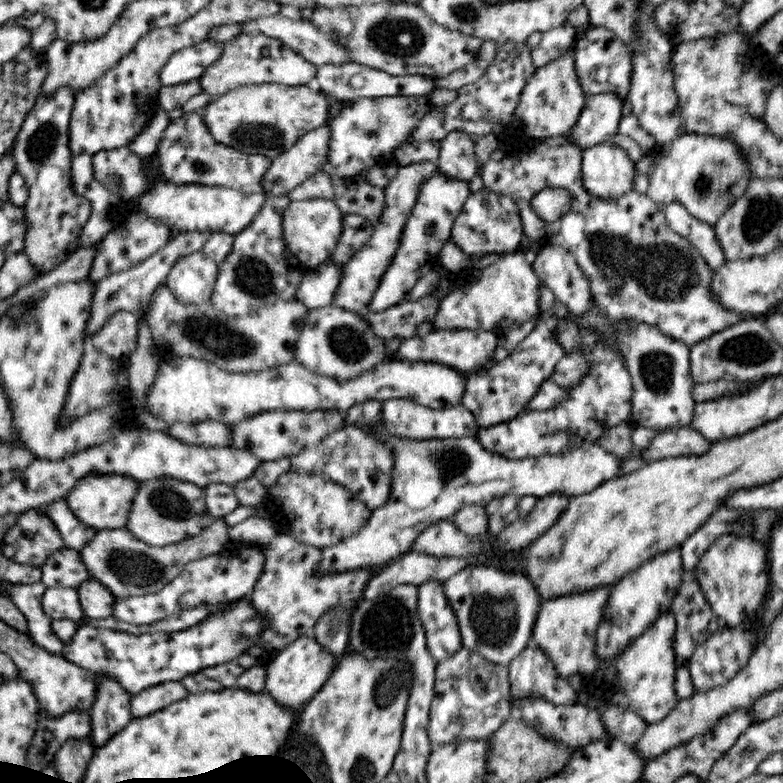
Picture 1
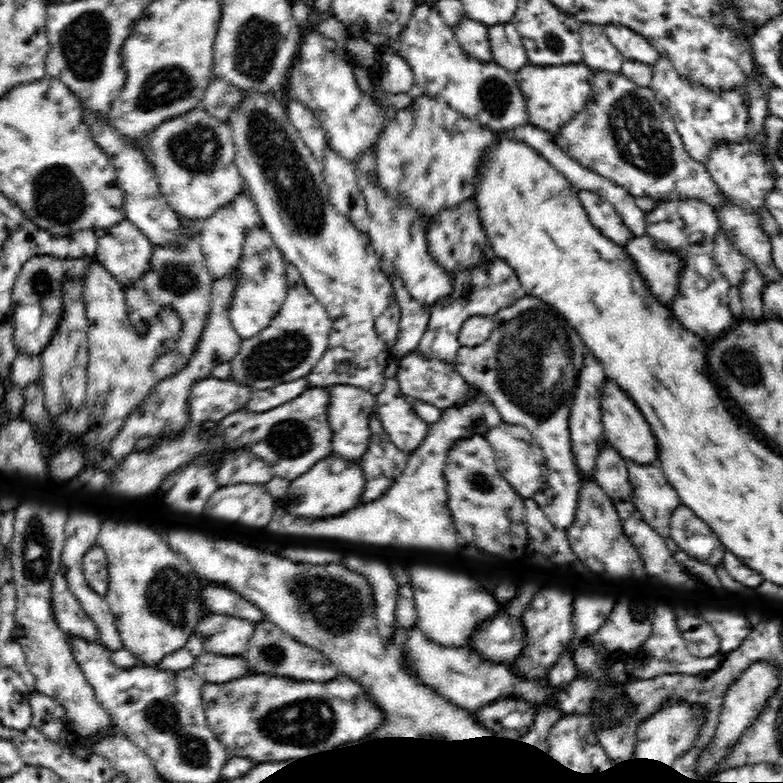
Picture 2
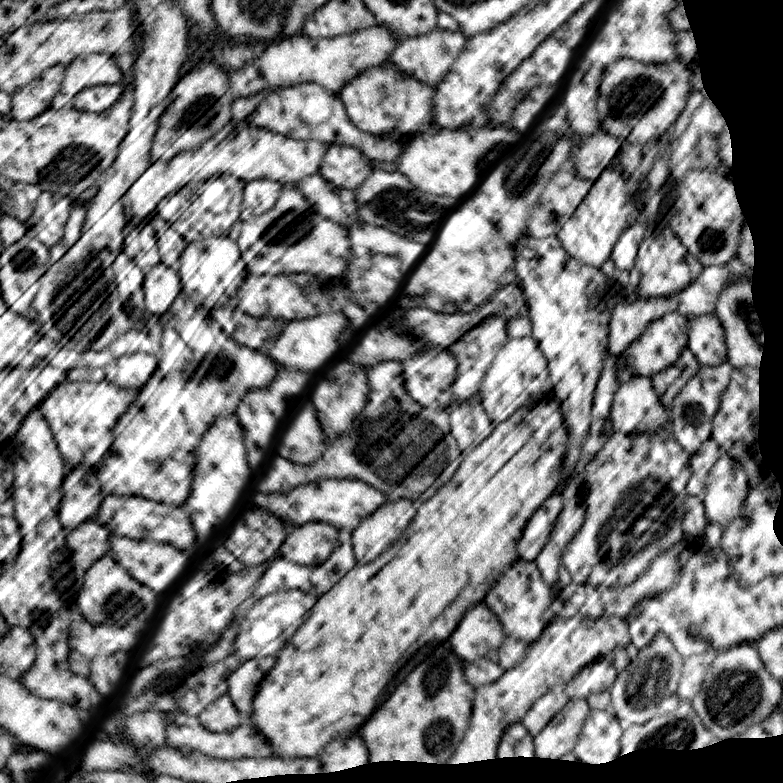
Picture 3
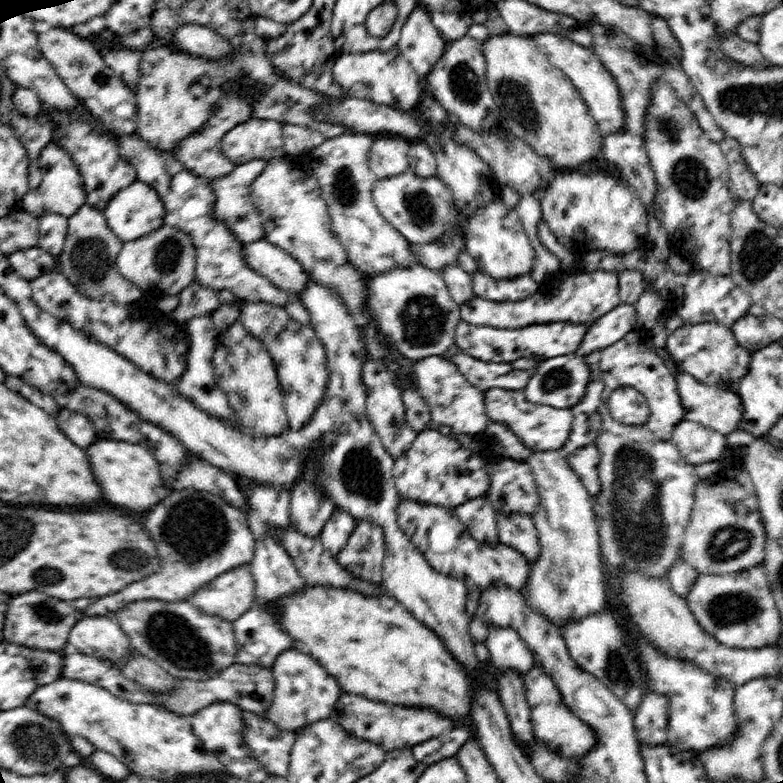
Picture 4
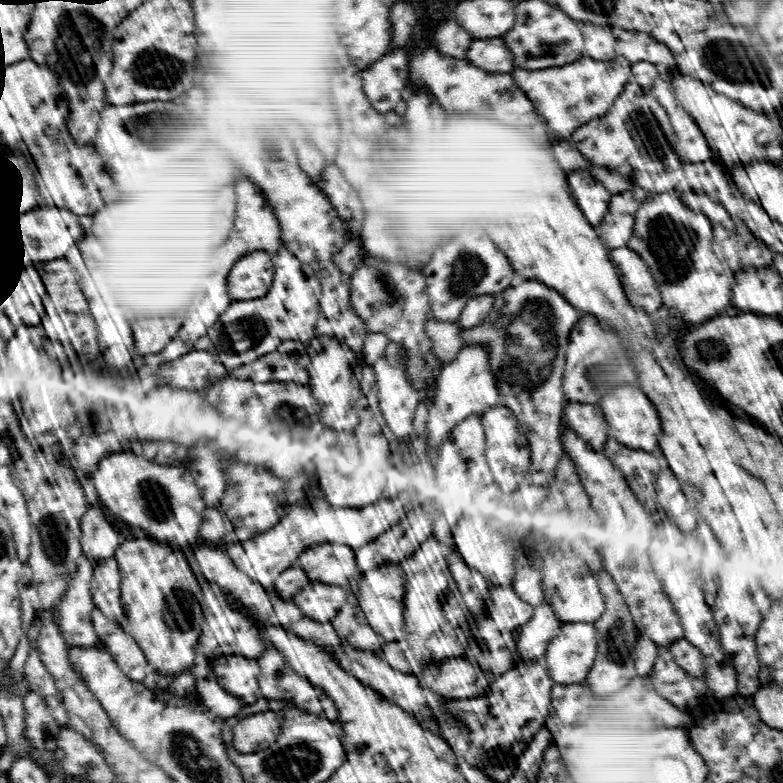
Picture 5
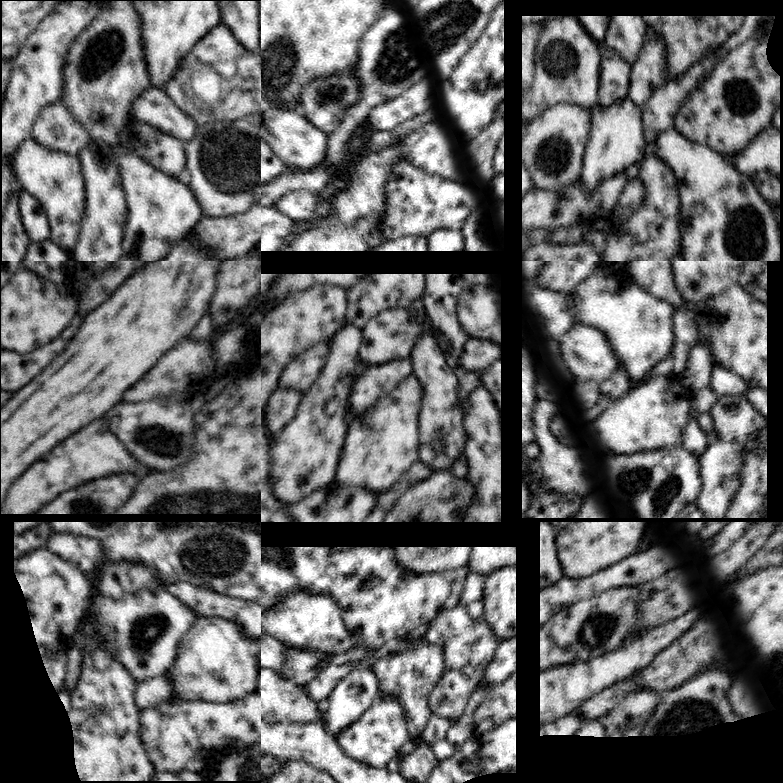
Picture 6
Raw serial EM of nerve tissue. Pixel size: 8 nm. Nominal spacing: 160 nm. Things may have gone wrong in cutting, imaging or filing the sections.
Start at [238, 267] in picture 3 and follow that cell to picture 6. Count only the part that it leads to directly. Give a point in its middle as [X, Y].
[484, 312]

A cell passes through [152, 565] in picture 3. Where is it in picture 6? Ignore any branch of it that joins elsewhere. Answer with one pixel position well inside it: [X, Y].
[617, 135]

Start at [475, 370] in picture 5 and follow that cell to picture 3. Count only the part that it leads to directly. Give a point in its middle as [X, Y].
[202, 364]

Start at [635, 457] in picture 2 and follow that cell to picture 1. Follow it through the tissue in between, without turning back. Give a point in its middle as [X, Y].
[302, 669]

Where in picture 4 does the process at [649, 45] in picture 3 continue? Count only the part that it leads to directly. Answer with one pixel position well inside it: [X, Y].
[738, 608]

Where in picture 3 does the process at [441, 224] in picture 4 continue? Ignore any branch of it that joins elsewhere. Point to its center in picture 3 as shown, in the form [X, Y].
[160, 286]

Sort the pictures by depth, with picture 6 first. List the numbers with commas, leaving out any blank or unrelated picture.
6, 1, 4, 5, 2, 3

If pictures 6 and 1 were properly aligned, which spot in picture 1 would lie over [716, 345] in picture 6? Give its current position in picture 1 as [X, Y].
[92, 240]

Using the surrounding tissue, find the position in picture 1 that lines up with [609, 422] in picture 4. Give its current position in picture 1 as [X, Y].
[549, 228]

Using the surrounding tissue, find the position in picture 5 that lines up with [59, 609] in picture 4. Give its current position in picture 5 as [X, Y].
[770, 313]

